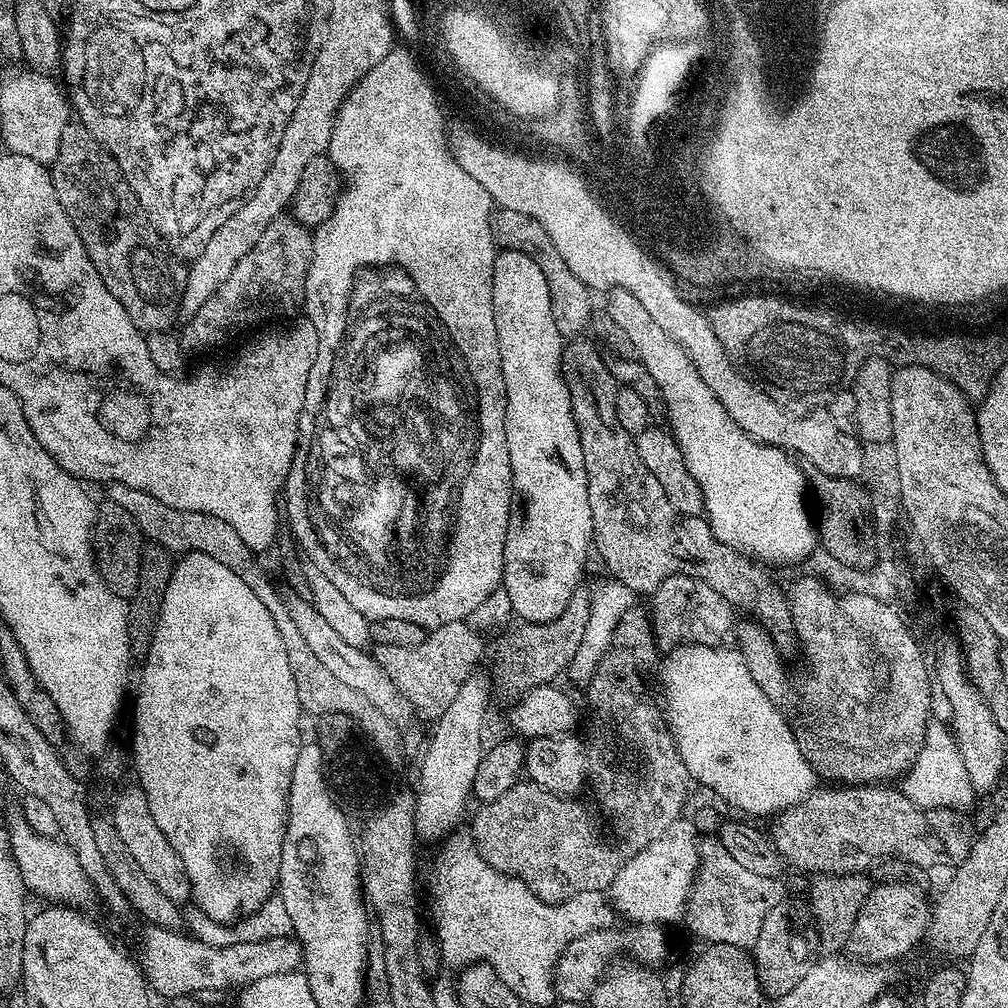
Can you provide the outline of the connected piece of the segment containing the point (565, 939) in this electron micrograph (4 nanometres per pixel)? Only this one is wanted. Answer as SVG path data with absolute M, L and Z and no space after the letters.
M456 830L451 833L443 841L444 849L440 852L440 857L436 860L436 877L432 880L432 898L436 902L436 933L434 939L440 946L440 954L445 965L448 964L455 970L463 970L470 964L479 964L481 962L489 964L492 969L498 974L498 978L502 978L502 982L506 982L506 986L510 986L510 990L514 990L514 994L518 994L521 1002L528 1000L553 1000L557 999L556 988L552 984L552 973L556 970L556 963L562 954L562 950L566 950L566 946L570 946L570 942L574 942L574 938L582 938L591 932L599 932L605 927L604 919L607 918L609 908L609 899L604 892L583 892L574 898L564 900L560 904L546 904L542 898L534 895L529 888L523 884L517 876L508 876L504 872L494 870L494 866L490 866L478 854L476 842L472 839L467 831L460 832Z

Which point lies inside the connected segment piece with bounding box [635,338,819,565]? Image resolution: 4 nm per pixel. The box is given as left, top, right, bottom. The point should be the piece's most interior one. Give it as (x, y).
(754, 494)

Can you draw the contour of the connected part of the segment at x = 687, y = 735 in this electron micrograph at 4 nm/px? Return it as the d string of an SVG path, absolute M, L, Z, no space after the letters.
M678 644L665 655L668 657L665 658L664 669L660 672L660 680L664 683L664 704L662 703L664 723L672 734L672 741L676 744L676 749L686 766L689 777L699 787L714 790L714 794L721 796L728 804L729 809L735 810L737 808L738 811L749 812L752 816L768 818L781 812L783 808L796 804L799 800L805 800L812 793L813 788L817 787L818 777L816 771L810 766L810 762L806 762L806 758L796 741L796 733L792 731L791 723L786 719L785 713L776 708L774 702L770 702L770 698L762 690L762 686L758 686L758 682L754 682L754 674L750 674L744 661L744 655L735 647L728 647L711 644Z

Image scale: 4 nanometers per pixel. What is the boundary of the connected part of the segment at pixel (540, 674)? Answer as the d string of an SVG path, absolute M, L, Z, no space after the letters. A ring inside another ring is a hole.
M581 586L570 598L570 602L566 602L566 610L562 610L556 620L545 624L521 623L520 628L513 627L507 633L509 636L496 648L500 665L494 675L495 687L499 691L501 688L511 698L516 698L531 688L541 688L543 684L559 681L556 679L567 673L574 654L578 654L578 646L582 646L582 634L586 634L586 621L590 618L591 597L591 591Z

